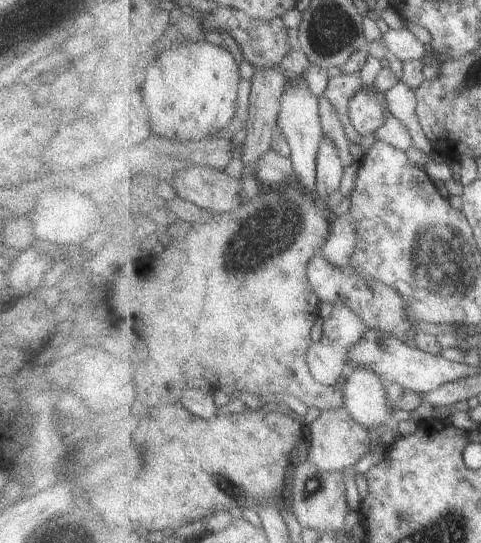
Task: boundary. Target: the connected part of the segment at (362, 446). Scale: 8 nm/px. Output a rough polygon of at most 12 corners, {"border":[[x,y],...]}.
{"border":[[347,408],[310,425],[304,459],[344,472],[371,446],[369,428]]}

